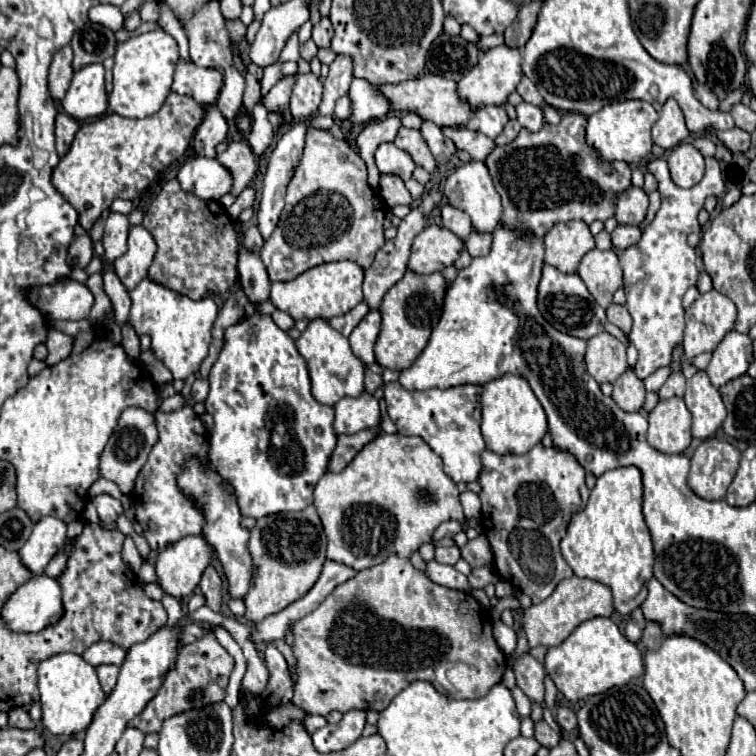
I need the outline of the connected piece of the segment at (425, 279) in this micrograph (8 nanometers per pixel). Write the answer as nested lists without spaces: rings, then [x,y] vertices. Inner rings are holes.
[[[406,271],[402,281],[398,281],[384,295],[384,301],[378,309],[382,315],[382,329],[374,345],[378,365],[382,365],[384,369],[402,371],[402,369],[408,369],[418,359],[418,355],[426,347],[430,333],[432,333],[434,309],[436,309],[436,321],[440,319],[444,289],[446,289],[446,281],[440,273],[416,275],[412,271]],[[404,279],[420,279],[420,281],[404,281]]]

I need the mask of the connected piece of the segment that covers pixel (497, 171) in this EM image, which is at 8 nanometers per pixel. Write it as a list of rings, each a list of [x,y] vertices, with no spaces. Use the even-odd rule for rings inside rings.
[[[570,111],[562,113],[558,125],[546,123],[540,131],[522,129],[512,143],[492,149],[484,163],[502,197],[504,227],[544,237],[560,221],[580,219],[590,225],[596,219],[606,221],[614,217],[620,191],[632,185],[630,167],[622,161],[604,161],[586,145],[584,129],[586,117]]]

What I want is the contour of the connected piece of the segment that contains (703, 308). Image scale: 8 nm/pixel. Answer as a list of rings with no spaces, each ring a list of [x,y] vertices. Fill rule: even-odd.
[[[708,291],[700,295],[686,309],[686,329],[684,329],[684,355],[694,359],[700,353],[712,353],[726,333],[734,329],[736,307],[734,303],[718,293]]]

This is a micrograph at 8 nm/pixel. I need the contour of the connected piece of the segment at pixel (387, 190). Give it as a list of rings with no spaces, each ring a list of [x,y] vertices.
[[[380,175],[380,197],[386,205],[410,205],[412,197],[398,175]]]

